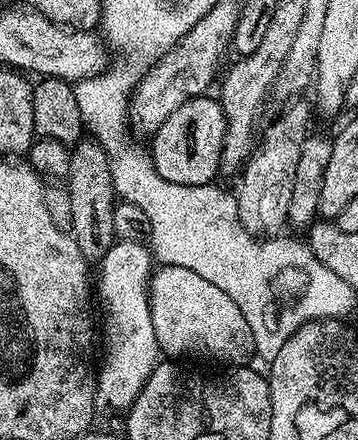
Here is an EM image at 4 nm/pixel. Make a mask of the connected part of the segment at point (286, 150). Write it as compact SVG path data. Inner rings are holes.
M304 99L291 102L289 109L284 109L268 125L264 138L259 138L245 161L239 174L240 189L236 193L238 215L242 219L242 227L257 235L276 235L280 228L288 225L290 211L290 195L294 191L294 170L298 164L298 155L302 151L302 143L310 135L308 129L308 105Z

